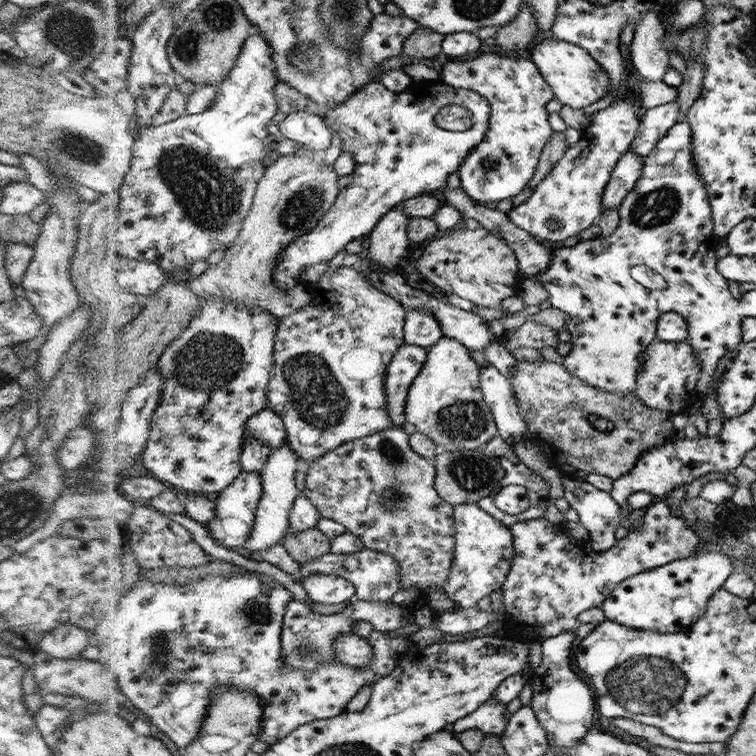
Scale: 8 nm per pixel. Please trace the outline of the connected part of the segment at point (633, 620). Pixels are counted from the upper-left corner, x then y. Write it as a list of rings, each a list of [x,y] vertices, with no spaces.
[[[721,550],[694,554],[630,576],[618,584],[600,607],[606,618],[616,624],[652,632],[680,632],[706,614],[709,600],[734,572],[733,558]]]

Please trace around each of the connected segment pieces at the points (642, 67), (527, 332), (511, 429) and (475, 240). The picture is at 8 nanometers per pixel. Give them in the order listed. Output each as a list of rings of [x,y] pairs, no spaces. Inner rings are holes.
[[[649,10],[635,28],[627,57],[641,78],[658,82],[668,72],[669,53],[665,49],[665,25],[655,11]]]
[[[530,316],[527,317],[527,321],[520,328],[516,329],[514,333],[504,337],[502,342],[510,352],[521,346],[540,350],[544,346],[552,346],[555,349],[560,344],[556,331],[552,331],[546,325],[534,322]]]
[[[481,365],[481,392],[484,399],[493,411],[493,419],[498,424],[499,435],[510,444],[519,442],[525,446],[524,433],[527,431],[527,424],[519,413],[516,397],[508,378],[506,378],[497,368],[492,365]]]
[[[483,227],[477,230],[457,228],[444,233],[426,246],[416,263],[416,271],[426,282],[470,300],[478,308],[501,308],[505,298],[517,295],[521,276],[516,253],[508,246],[503,234],[498,236]]]

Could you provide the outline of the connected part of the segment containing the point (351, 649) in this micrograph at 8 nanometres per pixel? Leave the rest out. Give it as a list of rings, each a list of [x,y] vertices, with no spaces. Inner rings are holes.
[[[356,633],[343,634],[335,647],[338,651],[339,660],[354,667],[354,669],[362,669],[362,667],[370,667],[375,656],[374,649],[367,639],[363,639]]]

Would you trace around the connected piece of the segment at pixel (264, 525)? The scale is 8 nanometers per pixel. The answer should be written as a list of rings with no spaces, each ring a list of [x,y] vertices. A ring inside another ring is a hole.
[[[287,440],[285,446],[271,454],[267,468],[263,472],[265,495],[262,497],[257,512],[257,527],[253,530],[249,542],[241,550],[244,555],[257,553],[284,542],[287,533],[291,530],[293,508],[298,497],[302,494],[302,491],[298,488],[298,482],[296,482],[296,476],[298,476],[298,470],[301,468],[299,466],[301,465],[302,460],[289,440]]]

